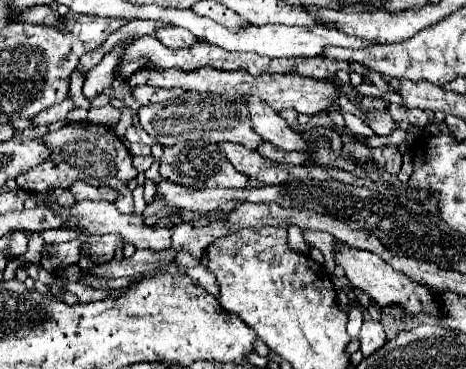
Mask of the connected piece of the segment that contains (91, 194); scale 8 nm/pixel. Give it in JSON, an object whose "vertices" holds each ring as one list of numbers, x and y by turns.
{"vertices":[[74,182,68,190,74,194,76,202,80,202,80,200,94,200,94,202,108,200,108,202,116,202,116,198,118,198,118,192,116,190,110,190,106,186,94,188,94,186,86,184,86,182]]}

